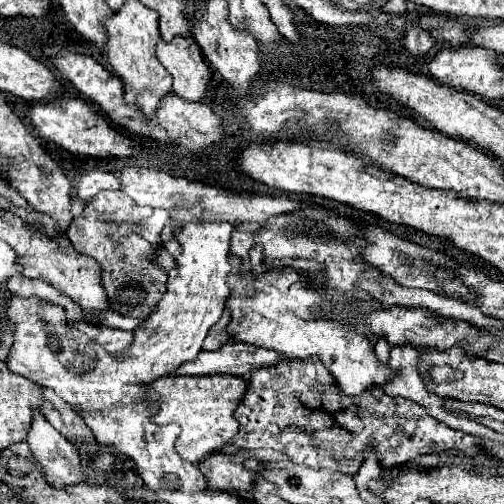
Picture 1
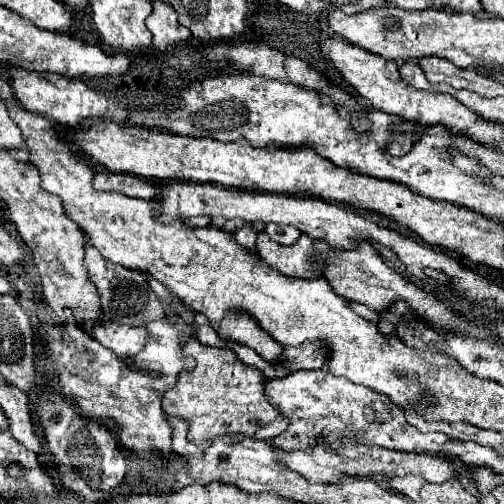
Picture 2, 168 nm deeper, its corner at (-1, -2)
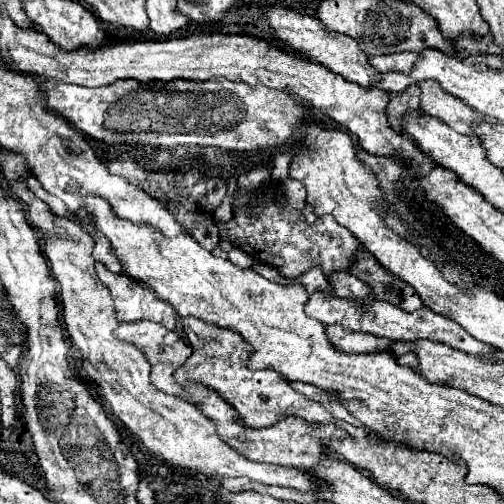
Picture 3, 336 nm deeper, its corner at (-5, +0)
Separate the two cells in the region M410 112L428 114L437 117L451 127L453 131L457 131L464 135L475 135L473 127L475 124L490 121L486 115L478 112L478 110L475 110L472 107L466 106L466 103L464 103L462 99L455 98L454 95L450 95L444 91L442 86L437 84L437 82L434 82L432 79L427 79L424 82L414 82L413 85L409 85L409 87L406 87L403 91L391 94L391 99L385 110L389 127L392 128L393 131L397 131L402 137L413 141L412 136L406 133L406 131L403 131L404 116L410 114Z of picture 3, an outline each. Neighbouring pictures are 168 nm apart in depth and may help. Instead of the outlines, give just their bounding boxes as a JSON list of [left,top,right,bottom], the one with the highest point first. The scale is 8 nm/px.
[[417,79,490,135],[385,82,425,141]]

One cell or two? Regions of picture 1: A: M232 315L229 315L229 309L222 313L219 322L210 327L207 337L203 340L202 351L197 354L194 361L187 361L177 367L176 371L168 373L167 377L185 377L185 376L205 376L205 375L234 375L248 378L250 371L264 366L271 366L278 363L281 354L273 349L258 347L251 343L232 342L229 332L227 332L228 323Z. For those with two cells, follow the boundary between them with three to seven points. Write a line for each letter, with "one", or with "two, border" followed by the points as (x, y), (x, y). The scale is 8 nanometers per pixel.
A: two, border (230, 341), (215, 350), (202, 350)

